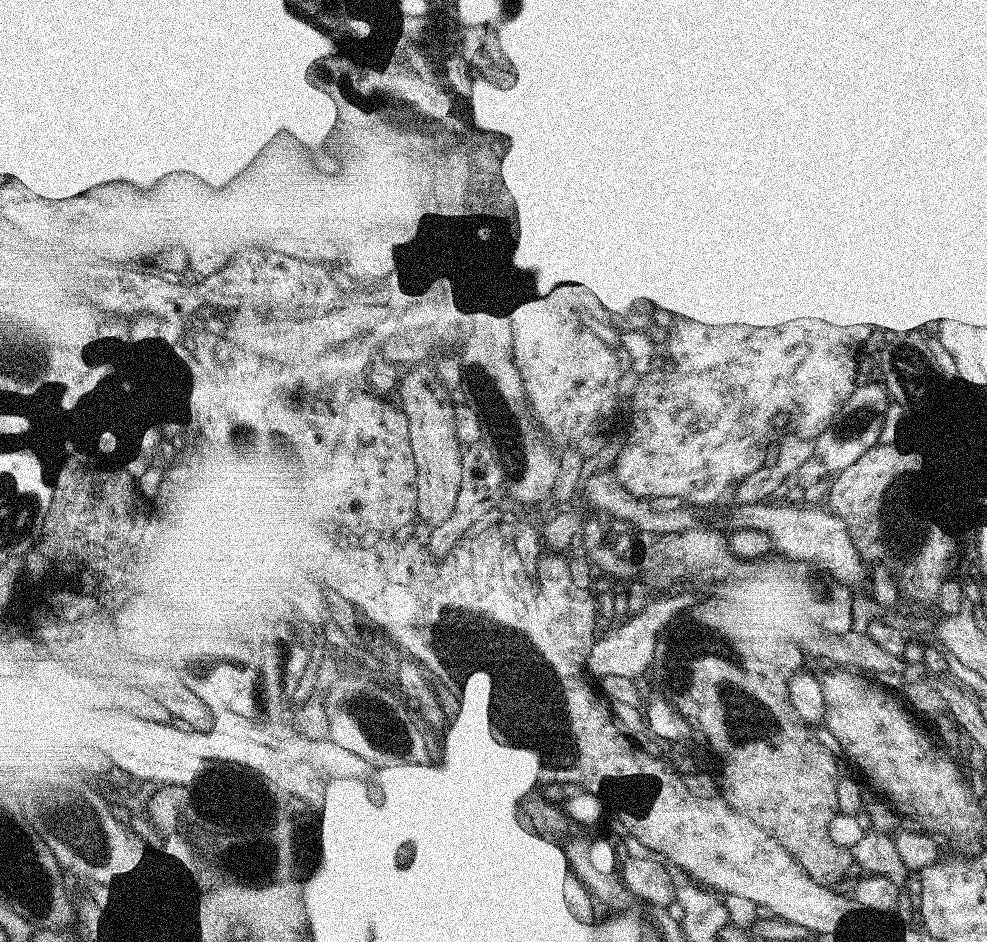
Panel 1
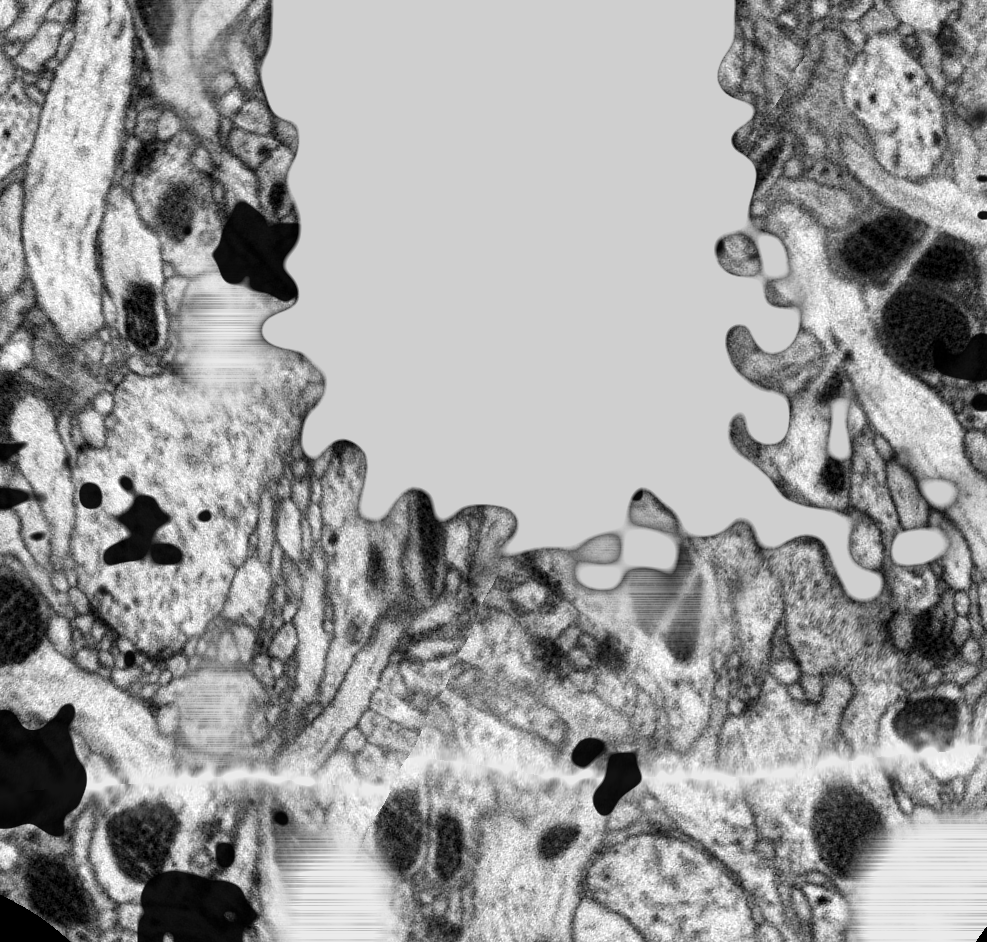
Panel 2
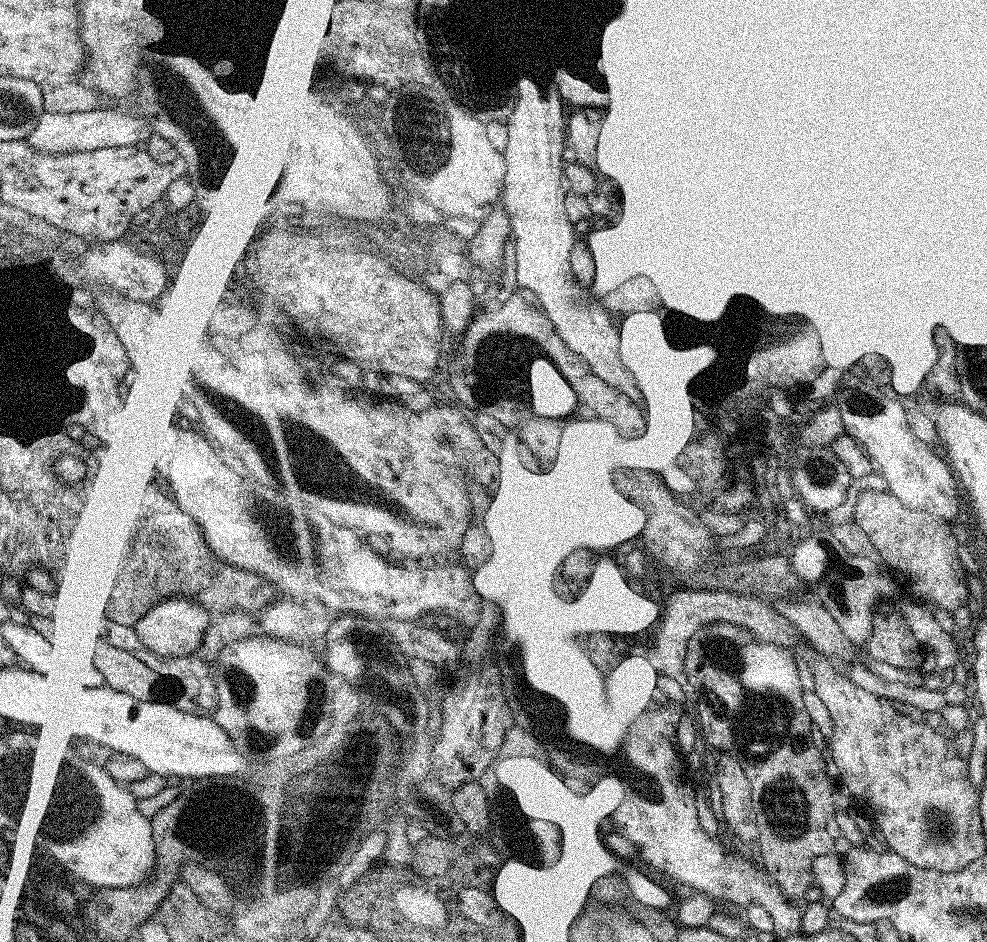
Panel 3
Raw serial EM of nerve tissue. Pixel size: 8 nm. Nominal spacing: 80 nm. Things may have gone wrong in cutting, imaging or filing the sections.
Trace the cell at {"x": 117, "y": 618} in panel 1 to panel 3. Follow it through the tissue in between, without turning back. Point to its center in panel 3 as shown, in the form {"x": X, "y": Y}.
{"x": 173, "y": 629}

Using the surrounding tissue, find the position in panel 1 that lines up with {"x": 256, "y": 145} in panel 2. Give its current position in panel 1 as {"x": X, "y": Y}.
{"x": 867, "y": 618}

